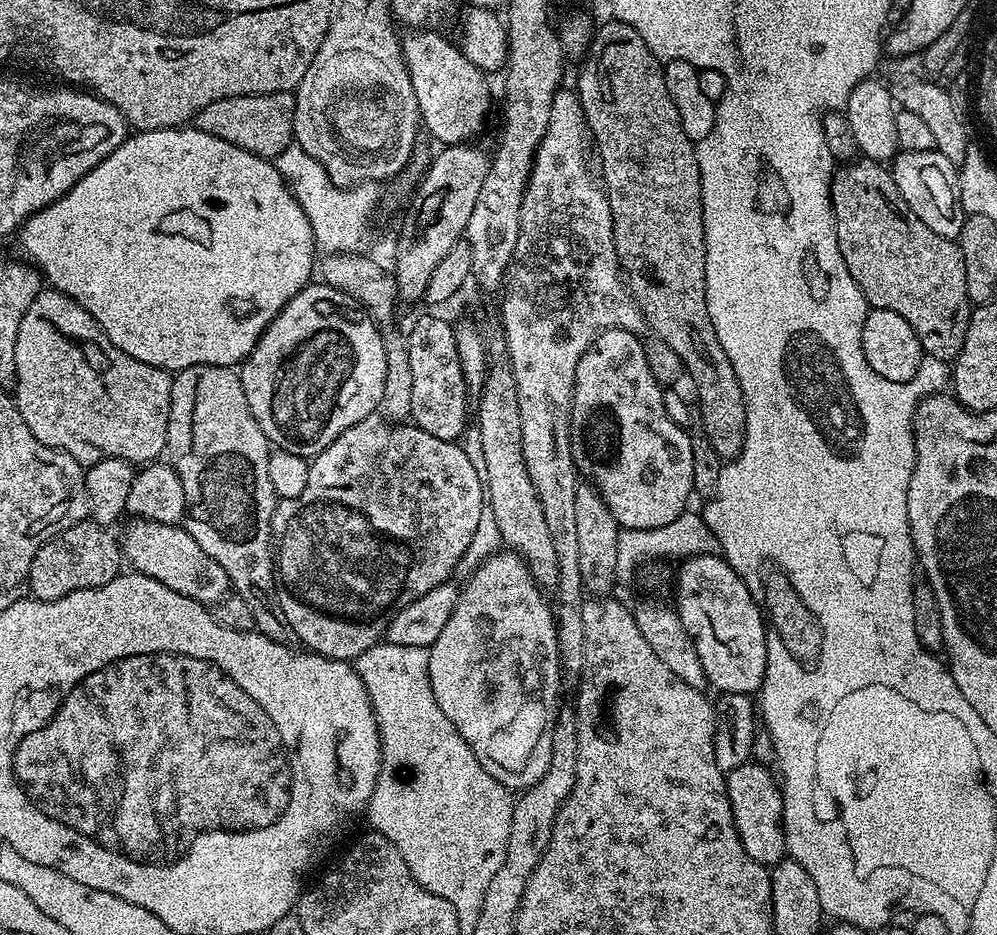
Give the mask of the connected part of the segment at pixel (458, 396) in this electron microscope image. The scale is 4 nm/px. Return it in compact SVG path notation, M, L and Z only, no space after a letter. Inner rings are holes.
M420 316L406 339L412 379L411 419L416 427L426 430L426 434L434 434L434 438L459 441L470 420L470 397L462 376L462 362L458 362L458 346L454 346L452 324L440 316Z

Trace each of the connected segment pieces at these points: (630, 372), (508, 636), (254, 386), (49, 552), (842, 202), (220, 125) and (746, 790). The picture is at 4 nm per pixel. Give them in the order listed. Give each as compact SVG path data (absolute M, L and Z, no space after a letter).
M611 328L593 342L582 354L582 358L576 367L574 378L574 390L572 391L572 457L576 463L576 471L581 477L587 478L596 485L601 498L606 502L610 514L614 514L616 523L621 528L656 528L666 526L689 507L688 499L693 499L692 483L694 482L694 454L692 453L692 436L684 433L678 425L672 421L668 408L664 405L665 389L655 380L651 373L650 365L645 354L645 345L640 342L641 337L635 332L628 332L625 328Z
M500 550L495 555L489 557L475 573L473 573L466 583L459 589L457 604L454 606L453 613L450 614L449 621L443 627L441 634L436 641L428 648L430 658L430 686L434 686L434 698L438 698L438 706L442 706L442 714L454 722L454 730L466 738L466 742L474 750L478 762L498 782L505 784L509 790L523 790L529 788L550 766L550 746L554 742L554 726L558 715L558 703L556 704L556 684L550 677L544 676L540 680L540 644L548 646L556 643L556 618L553 609L548 608L544 601L545 593L541 591L535 580L527 570L523 560L511 550Z
M310 282L301 292L294 294L294 298L290 298L290 302L286 302L284 309L273 318L268 329L258 338L254 350L239 365L238 371L242 390L246 390L246 402L250 406L250 414L254 414L258 426L262 426L269 445L282 450L290 450L290 454L302 454L311 458L322 450L326 450L326 446L330 446L330 442L334 442L334 438L338 438L338 434L350 430L350 426L362 422L362 418L373 415L383 405L384 391L386 390L384 337L376 321L351 296L342 290L331 288L329 284Z
M89 518L79 520L74 526L56 533L34 554L34 562L30 562L30 570L26 577L26 588L29 588L31 595L38 600L57 600L66 594L74 594L78 590L87 588L97 588L106 586L115 576L121 575L122 549L120 541L115 535L111 536L109 529L105 525L96 523Z
M857 158L851 162L841 163L833 171L832 209L834 210L834 222L838 234L838 250L842 250L842 258L846 258L846 270L850 270L854 282L858 282L869 309L885 308L886 310L894 310L894 314L902 314L902 318L906 318L906 322L910 322L914 334L918 334L920 345L924 347L925 356L933 356L949 362L955 361L957 354L960 353L966 342L968 321L972 319L974 307L966 294L966 262L962 258L959 243L956 240L947 240L942 234L934 234L934 230L930 230L930 226L926 226L926 222L922 222L922 218L918 218L918 214L914 214L914 210L910 210L910 206L906 206L906 198L902 198L902 194L898 194L898 186L894 182L891 171L879 160Z
M292 92L254 93L252 96L235 95L234 98L216 99L196 114L192 121L200 132L222 138L263 160L275 161L286 146L294 142L294 106L296 98Z
M749 762L727 773L728 797L742 846L754 862L771 866L785 859L788 843L784 837L784 794L771 767Z

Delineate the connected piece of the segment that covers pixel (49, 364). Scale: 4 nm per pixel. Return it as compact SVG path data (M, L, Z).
M42 290L30 302L30 310L18 326L18 343L14 345L16 383L14 399L18 410L30 426L30 434L51 448L70 454L85 466L102 462L106 458L122 458L133 466L156 462L168 447L170 422L170 394L172 376L163 368L146 366L130 358L94 322L94 318L78 302L55 290Z

